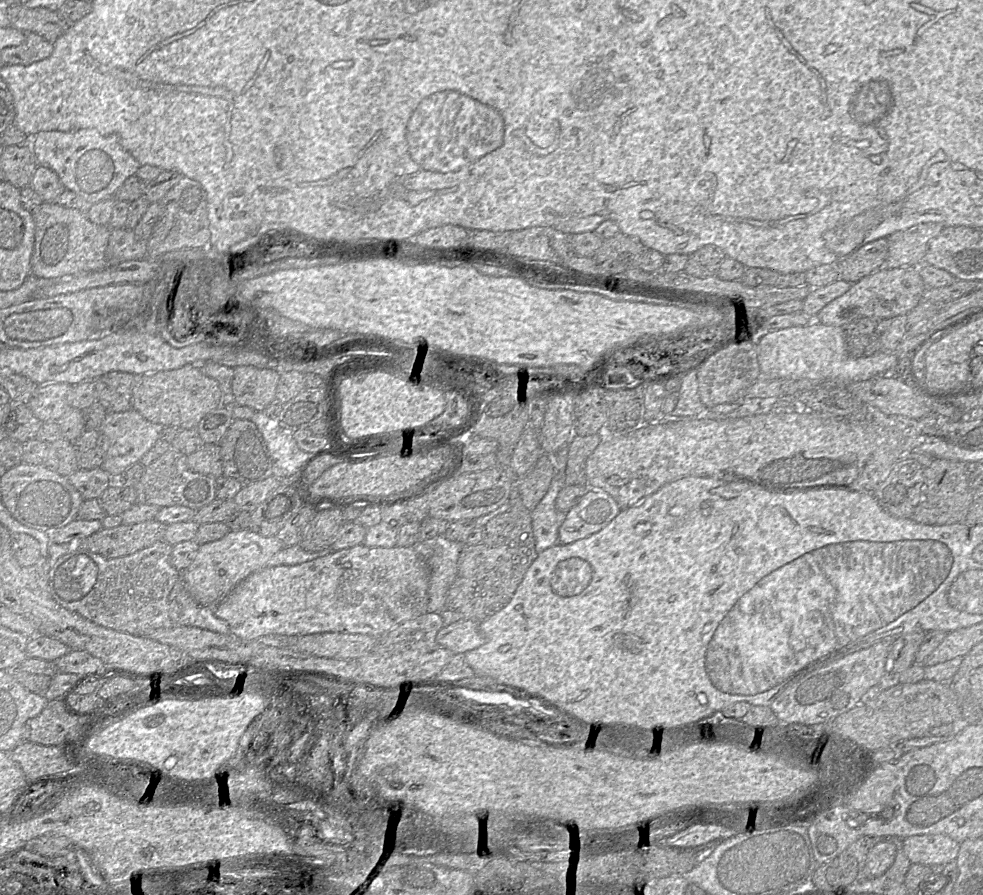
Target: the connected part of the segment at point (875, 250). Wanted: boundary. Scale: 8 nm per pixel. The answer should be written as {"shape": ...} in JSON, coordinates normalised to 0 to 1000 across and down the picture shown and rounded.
{"shape":[[[903,267],[884,270],[858,289],[857,312],[870,316],[876,311],[900,297],[903,284]]]}

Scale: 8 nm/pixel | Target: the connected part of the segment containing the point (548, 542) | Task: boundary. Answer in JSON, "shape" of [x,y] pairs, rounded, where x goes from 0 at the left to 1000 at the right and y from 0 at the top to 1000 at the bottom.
{"shape":[[[565,531],[556,551],[540,571],[544,613],[547,619],[569,606],[568,594],[576,573],[566,568],[566,559],[574,543],[573,535]]]}

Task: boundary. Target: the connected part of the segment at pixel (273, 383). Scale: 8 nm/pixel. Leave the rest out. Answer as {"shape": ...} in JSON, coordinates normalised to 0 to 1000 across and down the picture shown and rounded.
{"shape":[[[242,409],[238,411],[236,435],[239,450],[269,459],[281,445],[281,434],[286,417],[278,412],[259,409]]]}

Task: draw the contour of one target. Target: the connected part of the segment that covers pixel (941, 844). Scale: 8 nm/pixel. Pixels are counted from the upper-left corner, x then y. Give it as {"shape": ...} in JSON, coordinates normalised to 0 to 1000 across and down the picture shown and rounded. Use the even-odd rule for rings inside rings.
{"shape":[[[959,932],[929,933],[919,937],[927,965],[954,966],[973,961],[977,943]]]}

